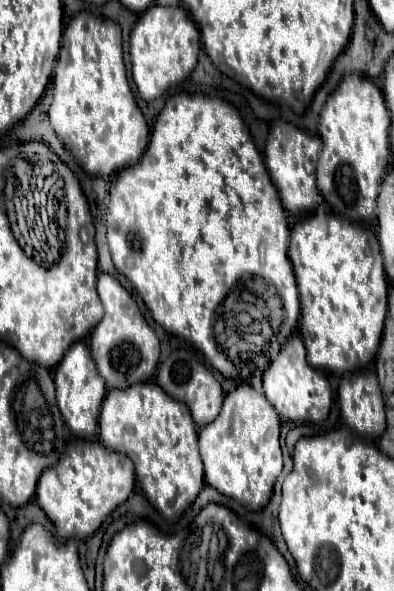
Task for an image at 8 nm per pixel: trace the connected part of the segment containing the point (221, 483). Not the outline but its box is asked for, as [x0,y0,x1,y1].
[198,385,284,511]

